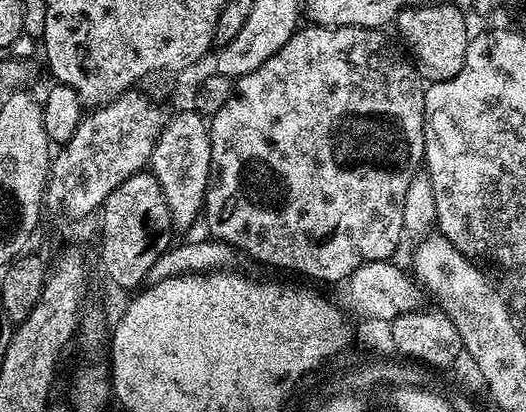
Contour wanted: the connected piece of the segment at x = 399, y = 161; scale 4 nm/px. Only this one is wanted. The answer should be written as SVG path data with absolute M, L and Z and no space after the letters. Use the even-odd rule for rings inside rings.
M306 25L304 28L298 29L293 38L287 40L282 47L279 48L274 55L270 56L261 67L255 68L254 71L247 72L241 78L236 79L233 95L227 100L227 104L223 104L223 108L219 108L217 114L212 115L211 121L208 123L209 139L211 140L211 168L209 169L209 187L205 189L205 205L203 207L203 222L209 225L209 230L214 239L218 242L225 242L228 246L232 246L234 251L246 254L249 258L254 258L257 262L262 262L265 266L278 266L281 270L298 270L301 274L306 274L309 278L318 278L321 282L337 282L340 283L349 277L350 274L356 272L361 265L371 264L372 261L388 262L394 257L392 255L397 250L397 245L401 242L401 236L406 233L404 226L404 198L407 196L408 184L411 183L412 174L422 165L425 156L425 91L423 79L417 73L414 63L400 49L389 43L389 38L380 29L372 30L371 28L359 28L358 26L314 26Z

